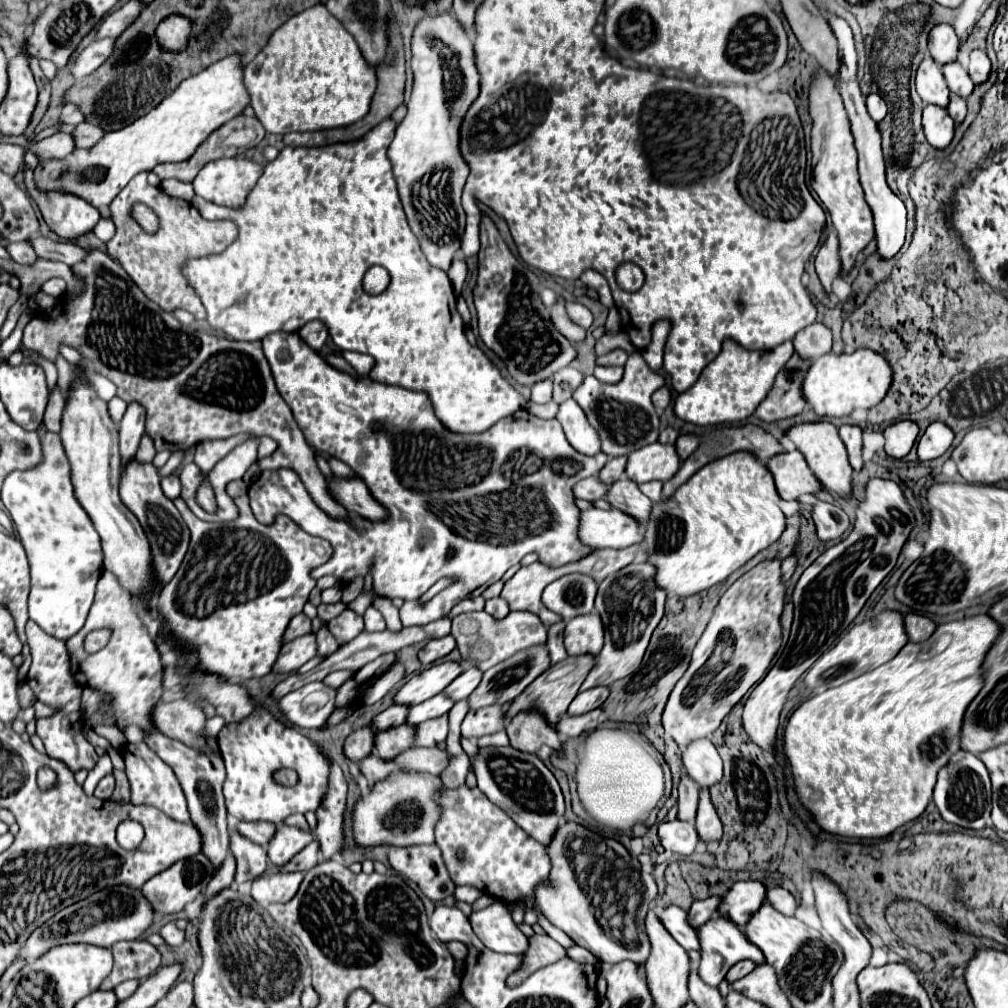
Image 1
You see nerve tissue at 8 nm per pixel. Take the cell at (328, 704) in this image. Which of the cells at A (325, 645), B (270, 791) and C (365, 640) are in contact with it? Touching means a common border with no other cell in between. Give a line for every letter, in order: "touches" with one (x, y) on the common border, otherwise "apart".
A: apart
B: touches (293, 725)
C: touches (300, 687)

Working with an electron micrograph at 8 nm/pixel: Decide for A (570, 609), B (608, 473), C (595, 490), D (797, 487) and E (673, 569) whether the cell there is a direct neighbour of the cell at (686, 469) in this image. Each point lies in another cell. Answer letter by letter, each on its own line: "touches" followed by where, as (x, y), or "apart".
A: apart
B: apart
C: apart
D: touches (773, 455)
E: touches (715, 460)

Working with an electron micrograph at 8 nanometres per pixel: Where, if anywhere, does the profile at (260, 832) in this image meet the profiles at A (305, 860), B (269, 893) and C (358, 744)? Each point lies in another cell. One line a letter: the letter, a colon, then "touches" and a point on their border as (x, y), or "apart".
A: apart
B: apart
C: apart

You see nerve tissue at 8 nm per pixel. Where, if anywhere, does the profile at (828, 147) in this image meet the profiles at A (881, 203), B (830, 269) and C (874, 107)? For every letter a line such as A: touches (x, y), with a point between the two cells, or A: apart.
A: touches (857, 157)
B: touches (838, 250)
C: apart

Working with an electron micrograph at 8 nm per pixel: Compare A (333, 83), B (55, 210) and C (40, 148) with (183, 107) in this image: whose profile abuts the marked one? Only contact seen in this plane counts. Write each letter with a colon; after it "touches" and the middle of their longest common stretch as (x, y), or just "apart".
A: touches (246, 86)
B: touches (61, 190)
C: touches (60, 158)

